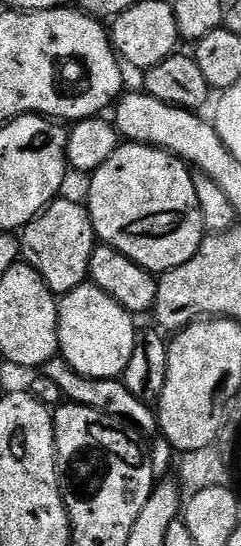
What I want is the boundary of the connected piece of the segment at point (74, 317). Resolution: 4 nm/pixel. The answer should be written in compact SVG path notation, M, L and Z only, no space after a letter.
M87 281L81 287L72 289L69 293L58 299L58 350L61 358L66 359L68 365L72 365L72 369L76 369L76 373L80 373L84 377L92 377L93 379L117 379L125 376L128 369L128 361L132 361L132 349L139 337L139 332L137 330L134 331L134 323L136 323L135 316L121 307L112 297L108 297L108 293L104 293L100 288L94 286L93 283Z

